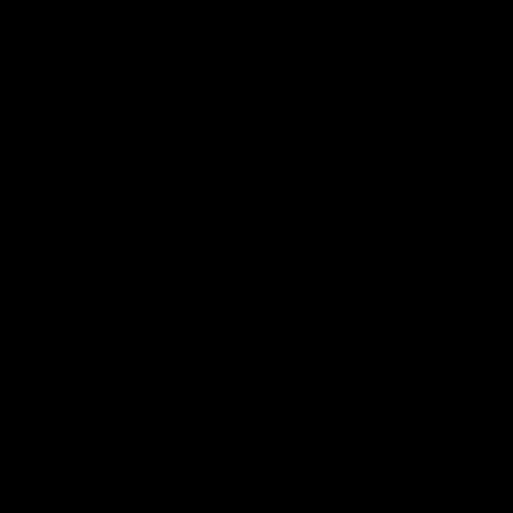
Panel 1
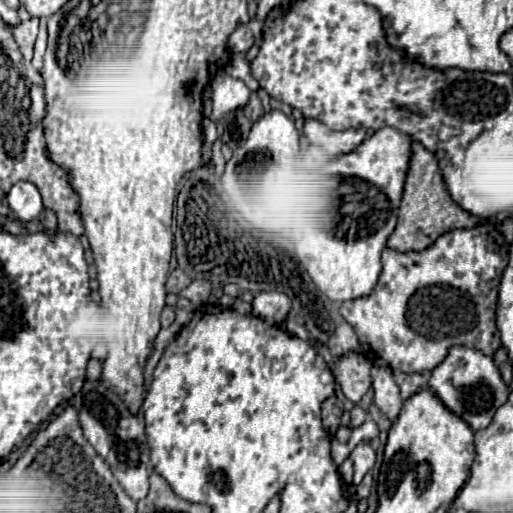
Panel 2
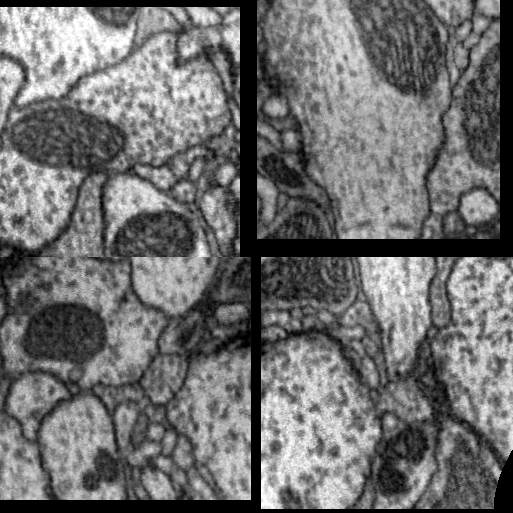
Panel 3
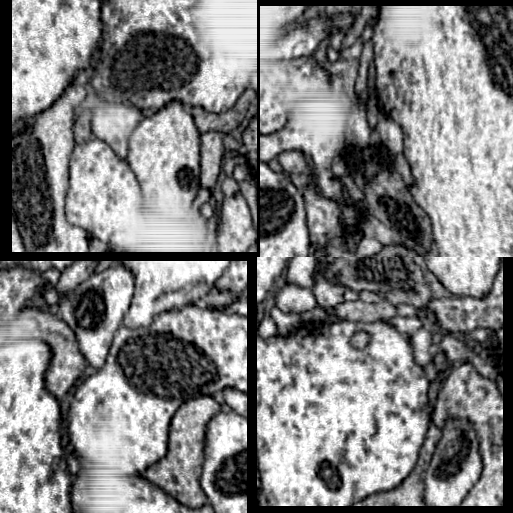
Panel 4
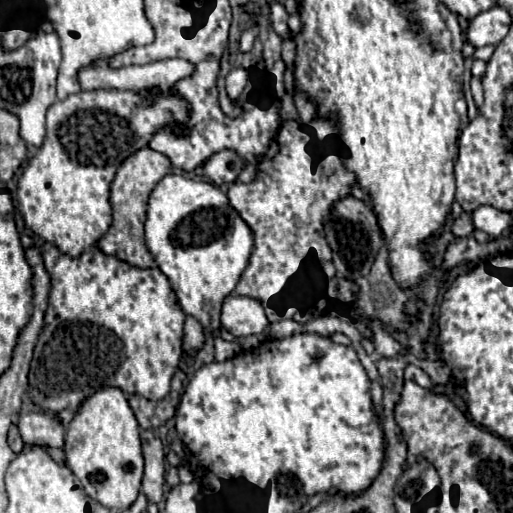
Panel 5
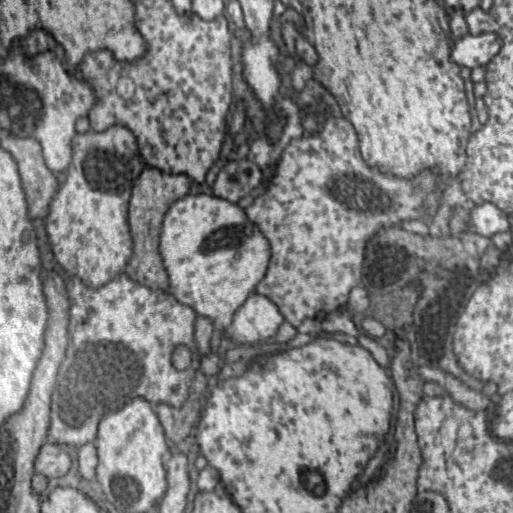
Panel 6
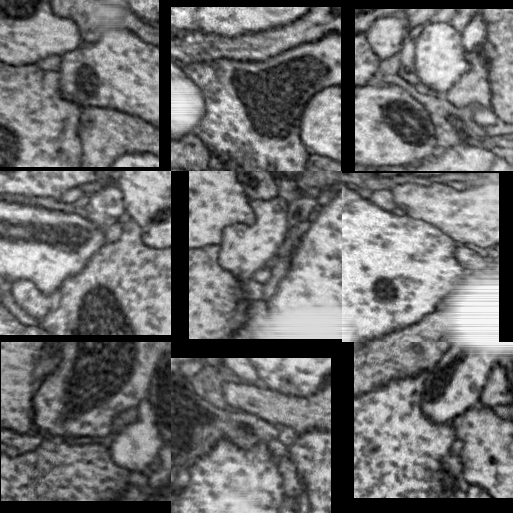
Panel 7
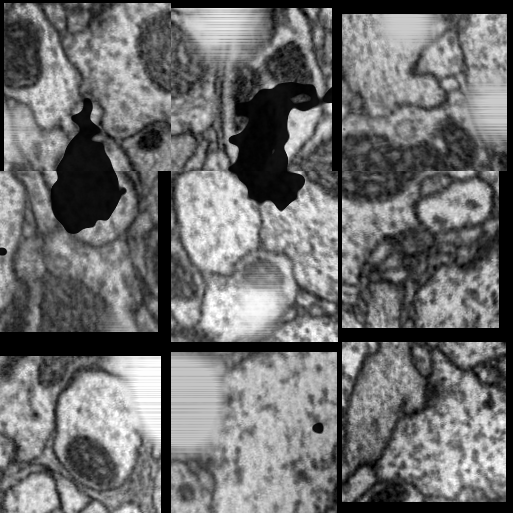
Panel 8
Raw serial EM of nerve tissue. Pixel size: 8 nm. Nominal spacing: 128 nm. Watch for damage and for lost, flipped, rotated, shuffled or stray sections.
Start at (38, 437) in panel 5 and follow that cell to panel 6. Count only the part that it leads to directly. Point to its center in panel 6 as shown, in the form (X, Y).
(52, 462)

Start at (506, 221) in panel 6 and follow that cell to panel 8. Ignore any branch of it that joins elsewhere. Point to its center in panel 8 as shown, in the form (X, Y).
(468, 202)

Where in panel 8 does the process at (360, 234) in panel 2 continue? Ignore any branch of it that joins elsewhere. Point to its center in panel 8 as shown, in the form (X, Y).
(218, 215)

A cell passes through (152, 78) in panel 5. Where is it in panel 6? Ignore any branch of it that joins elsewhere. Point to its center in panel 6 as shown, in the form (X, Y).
(19, 97)

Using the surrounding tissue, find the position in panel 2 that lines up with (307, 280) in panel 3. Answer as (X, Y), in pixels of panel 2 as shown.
(219, 252)

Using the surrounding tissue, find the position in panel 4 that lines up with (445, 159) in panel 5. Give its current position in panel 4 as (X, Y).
(511, 171)

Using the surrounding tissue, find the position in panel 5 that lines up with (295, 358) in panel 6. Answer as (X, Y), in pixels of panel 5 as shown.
(276, 349)

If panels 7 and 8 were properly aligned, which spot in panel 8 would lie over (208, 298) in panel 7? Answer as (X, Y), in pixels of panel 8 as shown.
(321, 269)

